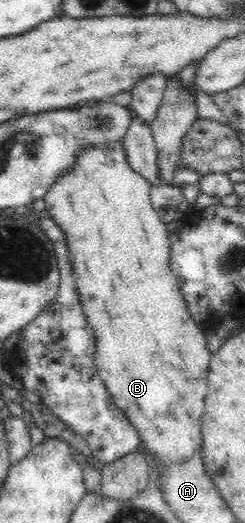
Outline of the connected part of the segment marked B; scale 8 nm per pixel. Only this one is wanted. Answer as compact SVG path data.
M122 140L117 142L108 142L103 146L90 146L78 155L78 161L74 165L72 171L68 171L66 175L60 176L60 179L48 189L48 195L44 197L45 210L44 214L49 216L56 224L64 230L66 235L69 258L72 262L73 276L76 288L78 289L79 299L82 305L83 314L86 322L92 328L94 337L96 338L96 351L94 353L94 363L97 372L106 389L112 396L112 401L116 407L126 414L128 421L139 434L139 449L144 453L146 464L154 462L158 470L158 485L165 480L163 469L181 464L185 459L192 457L194 453L200 453L202 447L202 433L200 433L200 425L202 425L202 413L204 413L204 397L206 397L206 375L208 375L208 363L210 363L210 351L206 349L206 338L204 331L200 328L197 321L189 312L186 301L177 284L176 276L170 269L171 247L169 233L164 224L157 215L154 206L152 206L150 198L151 184L135 173L127 163L126 153Z

